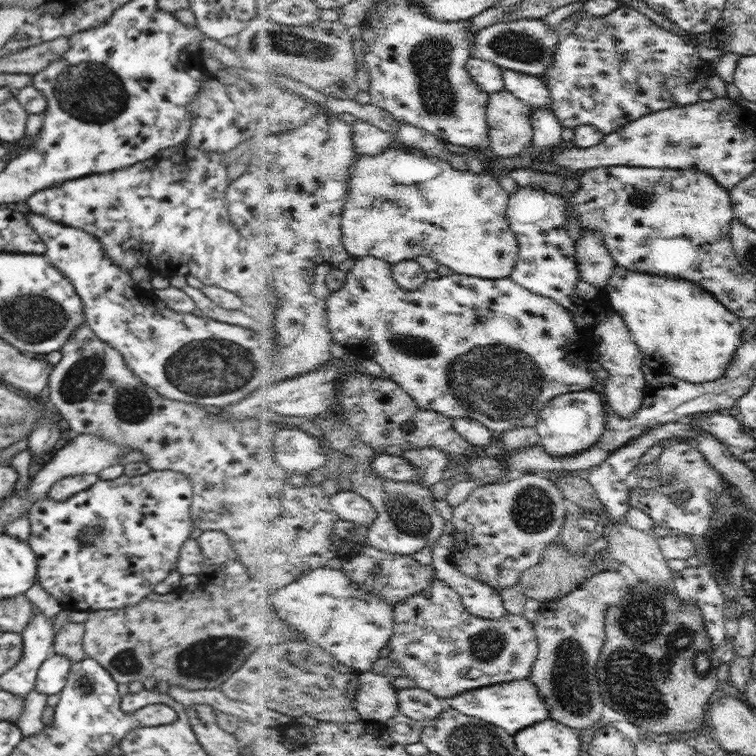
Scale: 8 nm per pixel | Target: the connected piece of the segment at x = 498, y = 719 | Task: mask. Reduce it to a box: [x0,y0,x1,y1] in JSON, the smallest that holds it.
[444,678,552,737]

